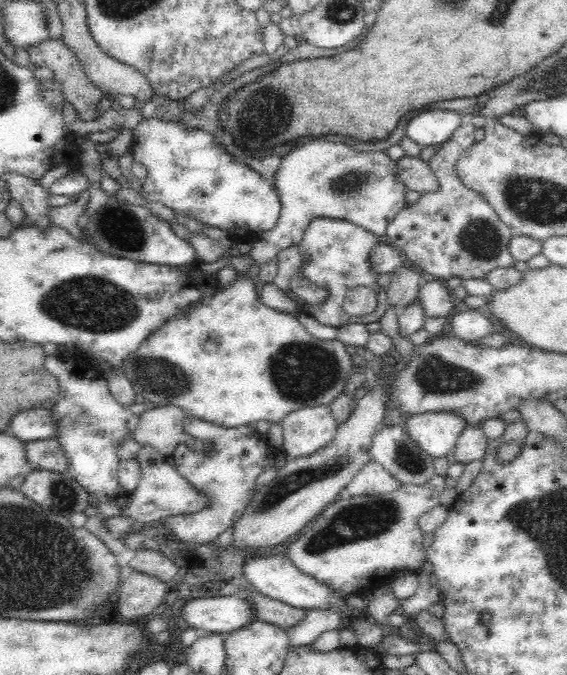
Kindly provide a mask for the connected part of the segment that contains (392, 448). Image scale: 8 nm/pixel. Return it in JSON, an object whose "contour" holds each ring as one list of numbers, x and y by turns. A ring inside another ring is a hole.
{"contour":[[381,427,370,448,373,461,383,466,403,486,425,486,436,476,434,459,407,437,405,427]]}

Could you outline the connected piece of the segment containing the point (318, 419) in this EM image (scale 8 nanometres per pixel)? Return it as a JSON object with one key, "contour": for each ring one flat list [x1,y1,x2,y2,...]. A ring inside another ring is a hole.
{"contour":[[329,404,305,406,285,414,279,422,283,428,282,450,290,459,316,452,332,440,338,428]]}

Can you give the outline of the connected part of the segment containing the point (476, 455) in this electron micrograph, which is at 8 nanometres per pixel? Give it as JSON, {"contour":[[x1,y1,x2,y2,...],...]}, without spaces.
{"contour":[[466,425,458,435,450,458,452,461,464,464,481,459,486,454,488,442,489,438,484,435,481,426]]}

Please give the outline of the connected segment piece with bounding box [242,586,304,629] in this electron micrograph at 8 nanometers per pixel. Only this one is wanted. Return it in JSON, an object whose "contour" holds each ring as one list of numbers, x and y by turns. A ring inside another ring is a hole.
{"contour":[[252,586,243,591,242,595,249,602,251,612,254,612,254,619,262,622,282,626,286,629,290,628,292,624,298,624,304,618,303,609,294,608,284,604,282,601,264,596]]}

